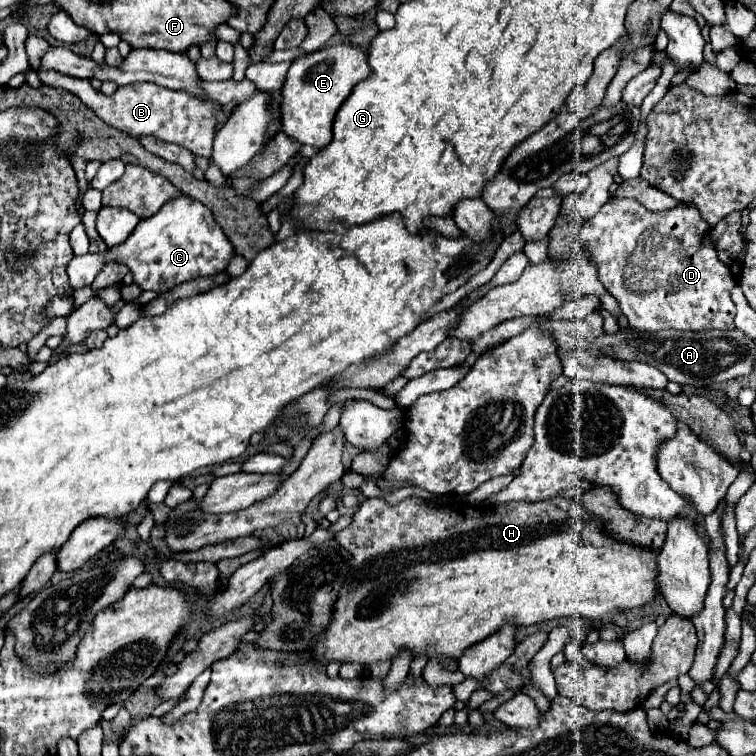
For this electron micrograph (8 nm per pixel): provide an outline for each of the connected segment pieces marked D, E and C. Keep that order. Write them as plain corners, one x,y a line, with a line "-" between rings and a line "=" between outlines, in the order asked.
616,198
602,206
602,210
590,218
580,234
580,242
598,268
598,278
604,288
616,298
622,314
636,330
730,330
734,326
736,306
730,298
730,290
736,280
726,264
716,256
716,248
710,242
708,222
700,218
700,212
692,204
682,204
666,212
650,212
634,198
=
350,44
328,46
292,62
280,90
280,132
288,134
300,144
324,148
332,140
334,114
340,104
350,96
352,88
370,74
366,54
=
182,194
180,198
168,202
168,206
162,206
152,218
142,220
124,244
114,246
106,254
74,256
68,262
66,272
70,274
70,284
74,288
80,288
92,284
92,280
104,266
104,258
110,258
126,264
142,290
166,292
186,280
224,272
232,256
234,248
224,236
214,214
202,202
196,202
194,198

